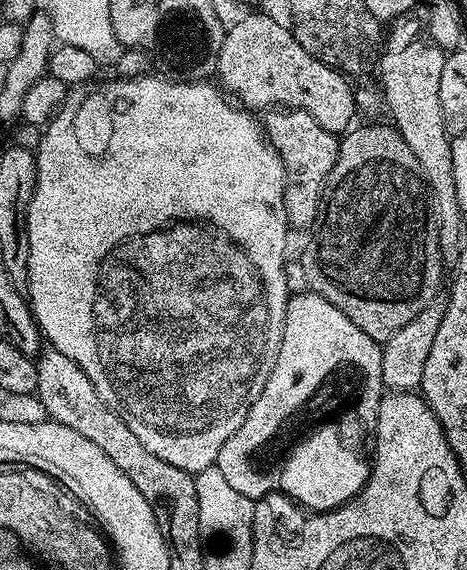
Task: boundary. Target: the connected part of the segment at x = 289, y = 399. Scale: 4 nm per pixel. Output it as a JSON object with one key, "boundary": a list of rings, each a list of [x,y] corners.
{"boundary":[[[304,291],[288,296],[287,310],[283,320],[283,338],[277,351],[277,359],[273,363],[273,371],[261,391],[261,395],[253,403],[249,415],[245,415],[245,423],[225,439],[225,447],[221,447],[217,467],[225,480],[241,495],[251,493],[251,469],[247,469],[247,453],[267,437],[267,433],[280,432],[283,424],[306,403],[314,398],[315,385],[319,385],[319,377],[335,365],[335,361],[355,361],[363,373],[378,382],[381,378],[381,359],[383,350],[380,342],[369,339],[357,323],[353,323],[340,309],[333,307],[329,299],[320,293]]]}

